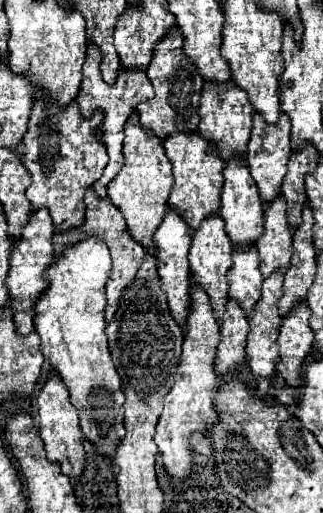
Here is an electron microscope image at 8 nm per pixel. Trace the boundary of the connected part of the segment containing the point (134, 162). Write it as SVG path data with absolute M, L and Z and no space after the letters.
M134 113L126 125L126 139L124 139L124 167L114 177L114 181L108 185L108 199L112 205L116 205L124 219L126 229L130 231L132 239L136 239L144 249L148 249L150 255L156 253L154 247L154 231L160 227L164 219L164 211L168 207L168 197L174 187L172 177L172 165L168 163L168 157L164 155L162 141L158 137L148 135L138 121L138 115Z

